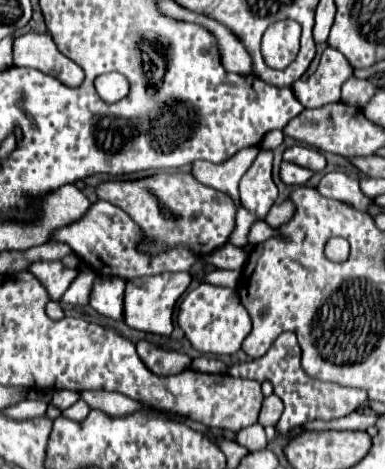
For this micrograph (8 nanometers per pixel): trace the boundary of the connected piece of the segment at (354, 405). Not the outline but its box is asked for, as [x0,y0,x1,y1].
[229,332,367,438]

